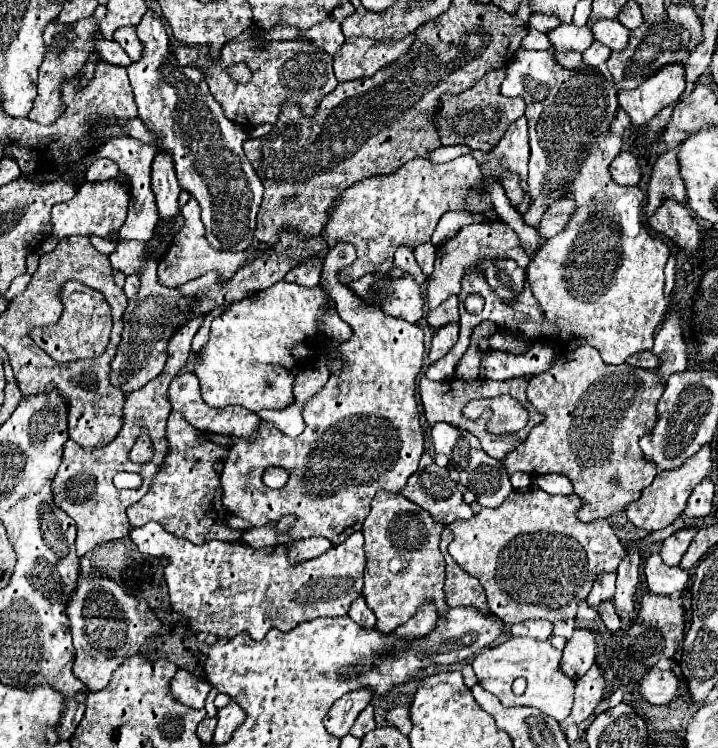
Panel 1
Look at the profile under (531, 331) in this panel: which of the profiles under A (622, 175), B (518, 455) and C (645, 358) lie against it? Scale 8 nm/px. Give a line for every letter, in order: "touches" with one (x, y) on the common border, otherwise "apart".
A: touches (613, 179)
B: touches (599, 353)
C: touches (638, 352)

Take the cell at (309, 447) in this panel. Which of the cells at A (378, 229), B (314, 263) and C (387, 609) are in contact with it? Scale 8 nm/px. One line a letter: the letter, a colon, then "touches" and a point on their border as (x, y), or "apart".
A: touches (351, 263)
B: touches (321, 270)
C: touches (371, 501)

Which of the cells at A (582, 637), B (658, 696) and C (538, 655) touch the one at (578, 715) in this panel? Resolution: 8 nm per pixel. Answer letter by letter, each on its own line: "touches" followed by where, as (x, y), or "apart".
A: touches (586, 672)
B: apart
C: touches (572, 704)

